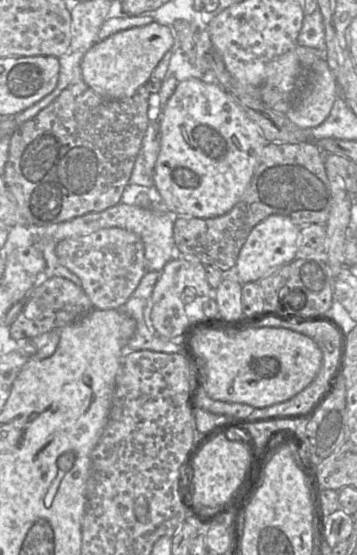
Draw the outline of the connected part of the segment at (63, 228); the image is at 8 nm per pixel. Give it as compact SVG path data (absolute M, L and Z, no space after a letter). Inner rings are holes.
M119 203L103 211L88 213L59 223L50 240L43 246L42 255L45 261L43 276L46 278L62 277L81 287L81 280L59 262L56 255L56 246L60 241L66 238L87 235L104 228L121 228L136 234L144 245L147 271L161 272L169 261L176 257L181 257L174 241L174 221L175 216L171 212L156 212L151 209Z

